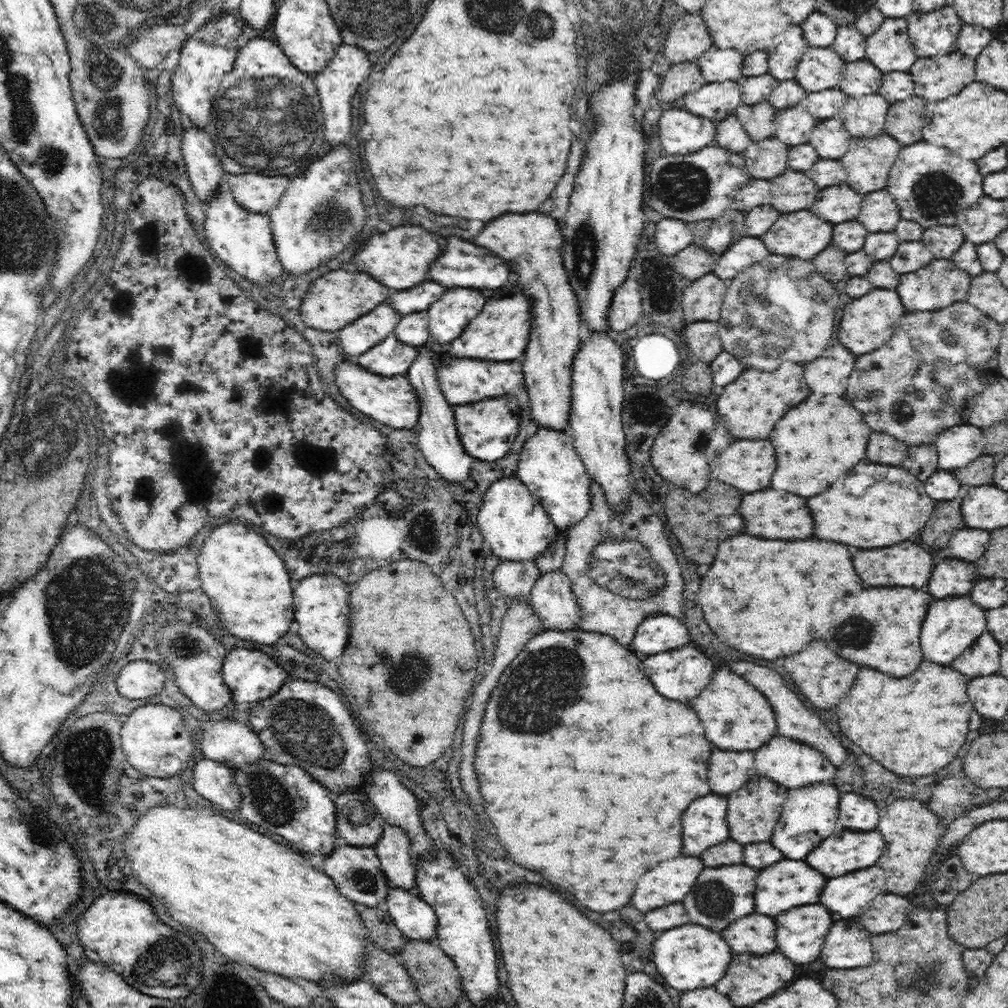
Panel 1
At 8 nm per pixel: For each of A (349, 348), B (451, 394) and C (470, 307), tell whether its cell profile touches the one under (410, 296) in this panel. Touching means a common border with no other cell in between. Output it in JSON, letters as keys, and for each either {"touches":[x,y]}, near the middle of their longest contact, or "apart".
{"A":{"touches":[395,308]},"B":"apart","C":{"touches":[437,299]}}

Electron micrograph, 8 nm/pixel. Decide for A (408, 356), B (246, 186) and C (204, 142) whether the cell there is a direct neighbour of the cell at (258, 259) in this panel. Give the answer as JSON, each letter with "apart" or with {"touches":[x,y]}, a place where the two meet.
{"A":"apart","B":{"touches":[240,203]},"C":{"touches":[213,193]}}

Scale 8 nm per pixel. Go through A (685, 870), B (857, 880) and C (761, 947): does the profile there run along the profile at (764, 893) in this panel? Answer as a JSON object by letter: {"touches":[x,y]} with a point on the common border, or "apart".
{"A":"apart","B":{"touches":[823,889]},"C":{"touches":[764,914]}}

